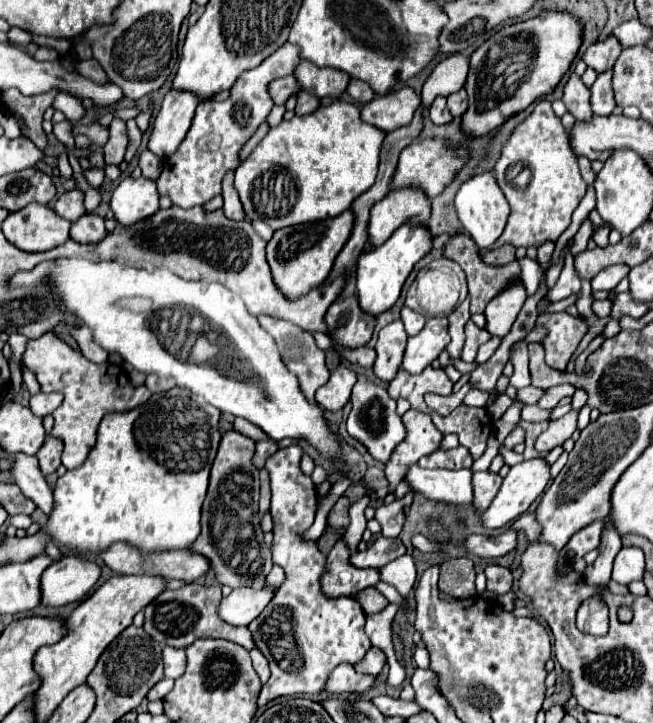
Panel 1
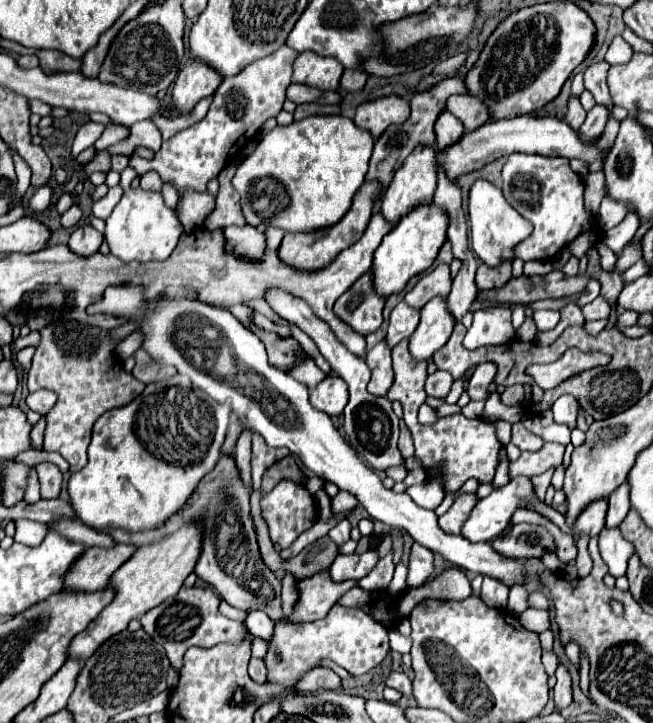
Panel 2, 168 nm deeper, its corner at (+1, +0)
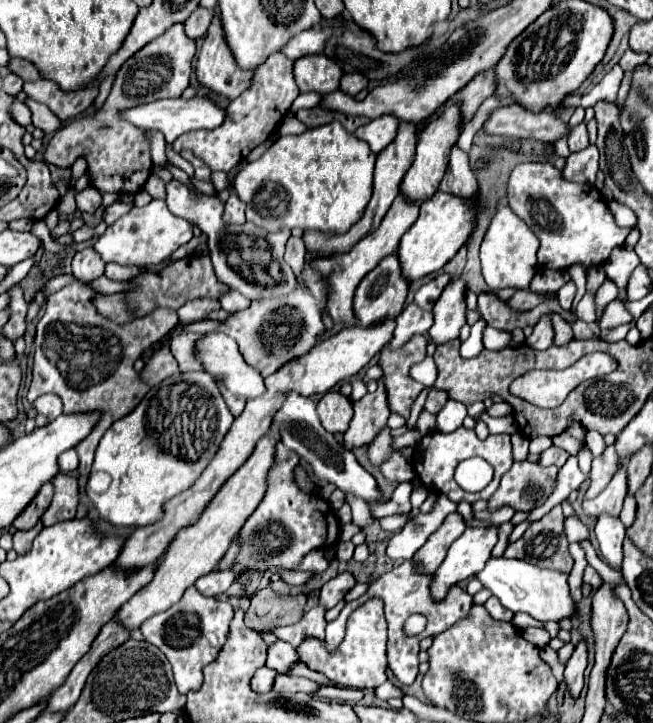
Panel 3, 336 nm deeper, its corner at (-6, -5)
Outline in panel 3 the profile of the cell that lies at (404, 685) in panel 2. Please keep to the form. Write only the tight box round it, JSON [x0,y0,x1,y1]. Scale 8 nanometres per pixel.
[375,681,403,701]

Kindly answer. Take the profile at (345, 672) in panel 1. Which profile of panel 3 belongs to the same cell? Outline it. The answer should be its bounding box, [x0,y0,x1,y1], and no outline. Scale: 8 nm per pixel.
[273,675,317,693]

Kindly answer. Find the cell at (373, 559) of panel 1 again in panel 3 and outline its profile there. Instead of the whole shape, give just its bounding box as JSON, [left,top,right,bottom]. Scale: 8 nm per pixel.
[319,573,355,609]

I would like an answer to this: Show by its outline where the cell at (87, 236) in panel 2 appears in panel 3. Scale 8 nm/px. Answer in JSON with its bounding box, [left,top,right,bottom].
[71,247,105,285]

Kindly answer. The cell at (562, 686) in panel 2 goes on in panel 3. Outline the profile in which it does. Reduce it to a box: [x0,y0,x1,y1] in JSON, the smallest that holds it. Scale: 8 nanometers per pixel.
[565,639,587,695]

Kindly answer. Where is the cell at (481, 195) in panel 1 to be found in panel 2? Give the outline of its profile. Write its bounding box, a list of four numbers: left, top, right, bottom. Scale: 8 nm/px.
[468,180,532,266]

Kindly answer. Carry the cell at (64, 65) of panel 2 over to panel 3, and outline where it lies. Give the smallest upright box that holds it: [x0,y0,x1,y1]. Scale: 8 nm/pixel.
[7,59,41,81]

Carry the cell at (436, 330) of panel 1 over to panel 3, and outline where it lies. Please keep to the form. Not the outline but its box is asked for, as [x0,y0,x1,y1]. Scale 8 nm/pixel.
[429,277,467,345]

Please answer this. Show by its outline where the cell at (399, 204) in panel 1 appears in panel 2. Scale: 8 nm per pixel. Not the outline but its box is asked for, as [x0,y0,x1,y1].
[382,148,436,226]

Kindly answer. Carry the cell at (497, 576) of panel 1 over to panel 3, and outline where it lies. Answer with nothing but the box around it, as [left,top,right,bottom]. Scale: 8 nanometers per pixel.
[485,597,513,621]

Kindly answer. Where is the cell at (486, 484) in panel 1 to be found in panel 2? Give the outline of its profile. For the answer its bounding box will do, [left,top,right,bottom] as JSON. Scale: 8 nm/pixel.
[438,492,478,534]

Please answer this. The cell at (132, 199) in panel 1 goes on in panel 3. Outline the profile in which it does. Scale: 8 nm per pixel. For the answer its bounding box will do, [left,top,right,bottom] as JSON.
[93,201,193,265]

